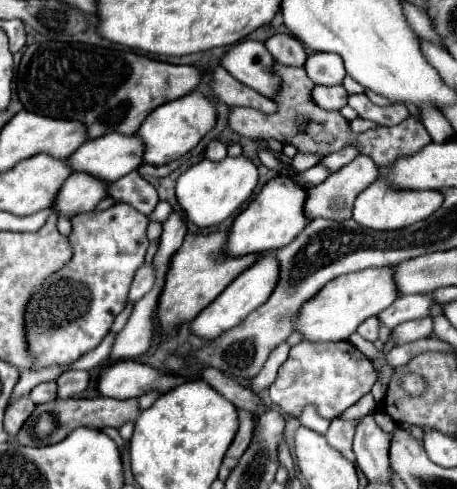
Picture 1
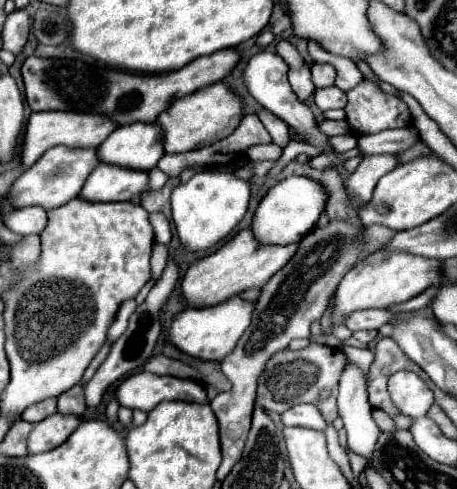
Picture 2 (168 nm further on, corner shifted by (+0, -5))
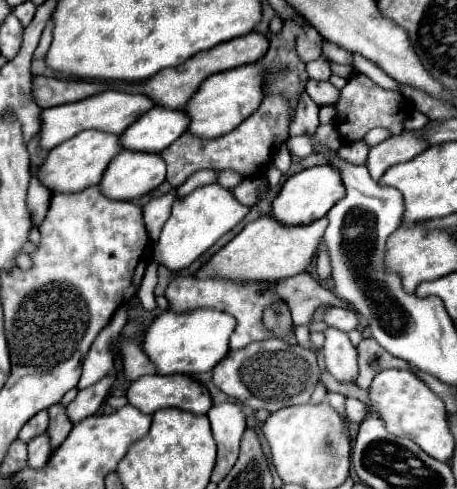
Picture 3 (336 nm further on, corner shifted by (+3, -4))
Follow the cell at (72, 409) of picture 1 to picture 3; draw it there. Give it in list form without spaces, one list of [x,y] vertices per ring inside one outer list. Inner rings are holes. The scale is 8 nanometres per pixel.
[[[41,434],[29,442],[29,460],[27,466],[33,470],[41,470],[51,456],[51,446],[47,442],[47,434]]]

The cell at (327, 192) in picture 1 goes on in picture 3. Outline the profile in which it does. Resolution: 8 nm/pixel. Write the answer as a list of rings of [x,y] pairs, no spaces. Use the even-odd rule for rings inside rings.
[[[419,130],[419,134],[401,132],[397,136],[391,136],[385,142],[371,148],[369,158],[367,158],[369,174],[379,180],[387,168],[391,168],[399,162],[407,162],[427,148],[429,148],[429,144],[425,140],[425,134],[421,134],[421,130]]]

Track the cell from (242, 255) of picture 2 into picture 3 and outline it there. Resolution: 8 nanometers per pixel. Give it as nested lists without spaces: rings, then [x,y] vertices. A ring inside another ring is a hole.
[[[261,216],[253,222],[249,222],[227,246],[223,246],[207,264],[203,270],[199,270],[197,276],[229,276],[233,280],[281,280],[291,278],[295,274],[305,272],[305,268],[311,264],[311,260],[317,254],[317,246],[323,238],[323,232],[327,228],[327,218],[319,218],[311,224],[303,226],[285,226],[277,222],[271,216]]]

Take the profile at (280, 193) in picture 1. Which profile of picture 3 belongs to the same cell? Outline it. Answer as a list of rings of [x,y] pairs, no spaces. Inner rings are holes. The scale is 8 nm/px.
[[[331,164],[313,166],[313,168],[307,168],[307,170],[291,176],[291,178],[287,178],[279,196],[273,200],[271,216],[283,224],[315,222],[317,218],[323,218],[343,196],[345,196],[345,186],[341,182],[339,170]]]

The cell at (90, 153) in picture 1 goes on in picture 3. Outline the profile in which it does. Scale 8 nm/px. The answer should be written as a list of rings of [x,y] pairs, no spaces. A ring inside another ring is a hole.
[[[155,106],[121,134],[121,144],[135,152],[155,152],[159,154],[171,146],[189,128],[189,116],[183,110],[171,110],[165,106]]]

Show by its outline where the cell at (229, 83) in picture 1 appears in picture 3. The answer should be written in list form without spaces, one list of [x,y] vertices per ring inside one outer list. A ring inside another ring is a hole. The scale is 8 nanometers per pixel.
[[[277,142],[277,152],[273,156],[273,164],[279,168],[281,174],[285,174],[289,170],[289,166],[291,166],[291,154],[287,152],[285,142]]]

